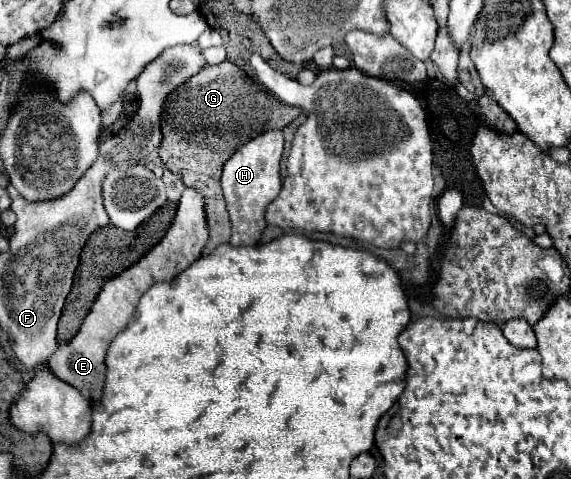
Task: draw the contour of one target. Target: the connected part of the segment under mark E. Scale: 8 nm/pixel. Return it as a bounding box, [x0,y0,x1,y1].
[48,189,208,401]

